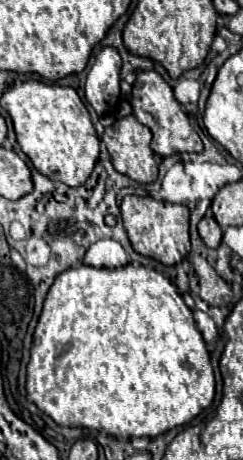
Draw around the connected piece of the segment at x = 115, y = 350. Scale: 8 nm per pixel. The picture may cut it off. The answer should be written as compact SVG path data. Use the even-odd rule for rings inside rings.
M81 264L77 268L69 268L63 274L59 274L49 288L49 294L43 304L43 312L39 316L35 334L33 334L33 348L31 348L31 360L27 364L27 400L33 402L39 410L49 414L59 426L79 426L79 428L91 428L91 430L105 430L111 436L117 438L133 438L133 436L147 436L155 438L171 428L183 426L191 422L197 414L201 414L215 396L215 376L213 366L209 362L209 352L205 346L205 340L201 332L197 330L197 324L193 320L193 312L185 306L181 294L177 292L177 286L163 276L157 270L145 268L145 266L133 266L127 264L123 268L93 268L87 264Z

